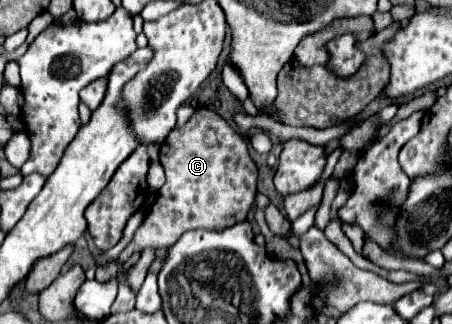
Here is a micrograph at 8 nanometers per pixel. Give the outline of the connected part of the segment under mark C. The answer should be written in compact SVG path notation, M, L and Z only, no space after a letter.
M198 108L192 118L160 146L160 164L166 170L166 184L158 190L134 240L124 248L124 256L144 248L168 248L188 230L220 232L246 220L256 200L258 166L248 154L248 142L218 112Z

